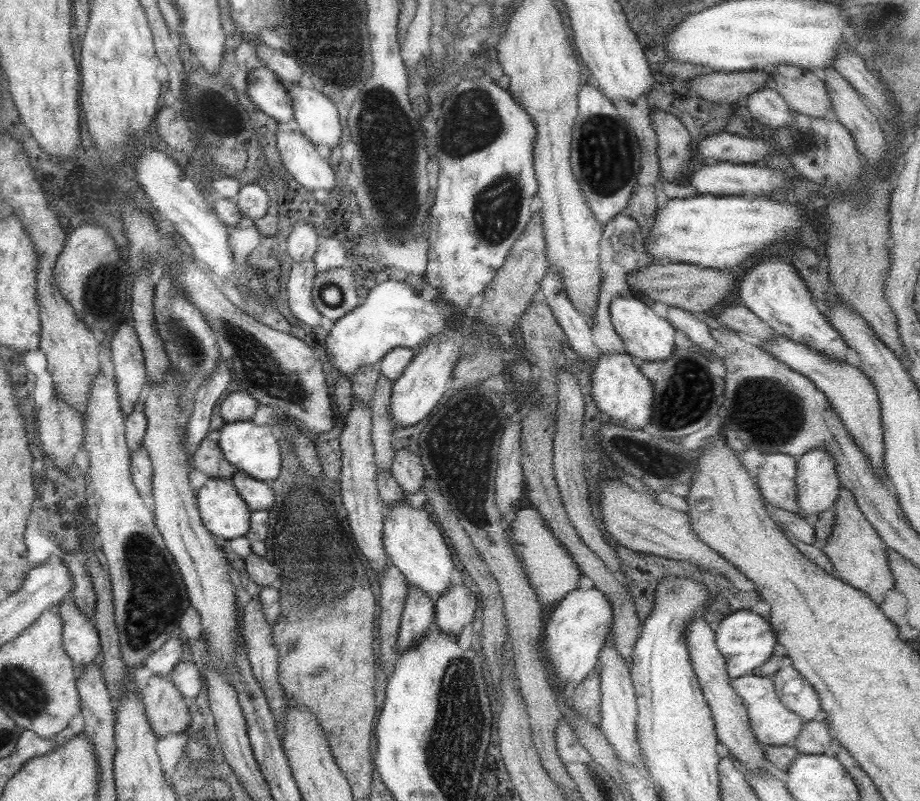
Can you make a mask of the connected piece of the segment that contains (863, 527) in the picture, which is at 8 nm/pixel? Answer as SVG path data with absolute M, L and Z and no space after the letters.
M841 484L838 489L837 498L832 506L834 523L830 535L821 549L805 545L795 540L790 534L785 533L785 536L797 552L807 557L823 572L829 573L849 586L864 592L878 606L883 600L884 594L894 585L894 578L887 557L885 557L886 547L882 544L879 536L876 536L876 530L857 508L851 492L843 488Z

